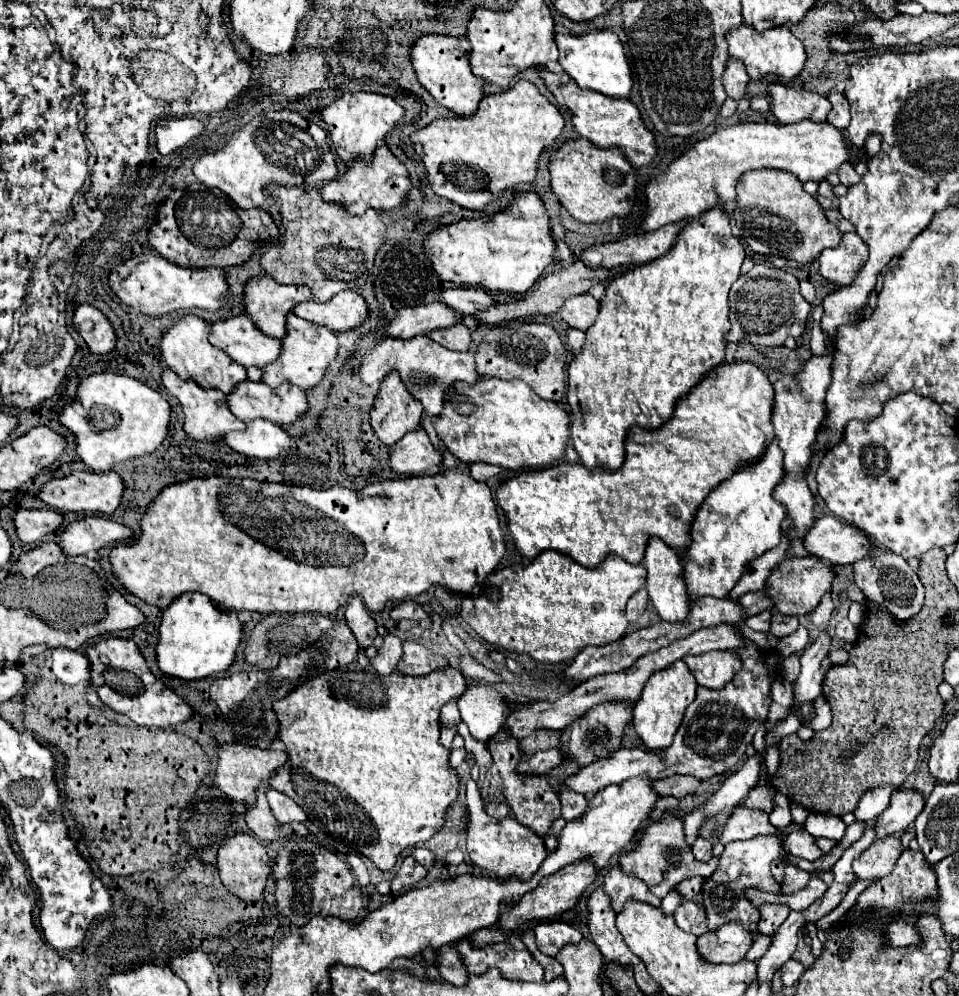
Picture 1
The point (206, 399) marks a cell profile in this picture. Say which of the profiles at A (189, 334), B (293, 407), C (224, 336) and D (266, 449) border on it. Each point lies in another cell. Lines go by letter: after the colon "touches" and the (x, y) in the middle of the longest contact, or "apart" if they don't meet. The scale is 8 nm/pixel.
A: touches (196, 382)
B: touches (232, 412)
C: apart
D: touches (235, 431)

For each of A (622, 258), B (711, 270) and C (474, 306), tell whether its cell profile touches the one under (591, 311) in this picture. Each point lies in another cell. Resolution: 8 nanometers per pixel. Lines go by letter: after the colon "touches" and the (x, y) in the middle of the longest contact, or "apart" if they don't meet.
A: apart
B: touches (596, 316)
C: apart

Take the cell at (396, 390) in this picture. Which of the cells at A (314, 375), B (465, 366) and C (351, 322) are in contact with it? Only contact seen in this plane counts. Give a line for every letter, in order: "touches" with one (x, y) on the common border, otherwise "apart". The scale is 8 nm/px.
A: apart
B: touches (404, 385)
C: apart

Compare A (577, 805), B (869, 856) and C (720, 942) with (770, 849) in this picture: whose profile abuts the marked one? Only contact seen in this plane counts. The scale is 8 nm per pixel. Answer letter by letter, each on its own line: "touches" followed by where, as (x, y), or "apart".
A: apart
B: apart
C: touches (730, 922)

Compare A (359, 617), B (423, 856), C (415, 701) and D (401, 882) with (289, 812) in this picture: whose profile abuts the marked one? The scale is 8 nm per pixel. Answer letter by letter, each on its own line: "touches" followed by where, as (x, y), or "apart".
A: apart
B: apart
C: touches (293, 800)
D: apart

